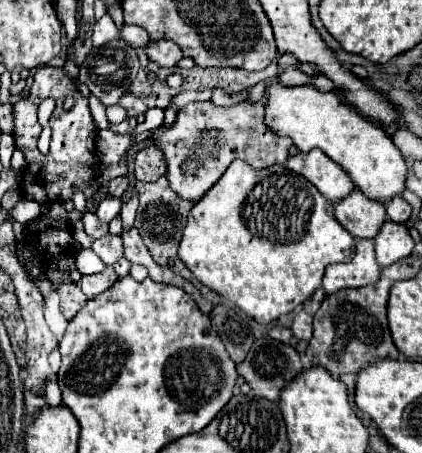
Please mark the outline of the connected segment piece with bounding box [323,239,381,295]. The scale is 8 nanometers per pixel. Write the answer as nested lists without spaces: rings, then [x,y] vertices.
[[[359,239],[355,257],[349,263],[331,265],[325,269],[323,277],[323,289],[327,295],[337,293],[341,289],[353,289],[377,283],[379,279],[379,265],[375,261],[373,241],[371,239]]]

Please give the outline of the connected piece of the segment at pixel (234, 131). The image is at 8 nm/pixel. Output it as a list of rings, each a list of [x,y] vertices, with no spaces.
[[[211,99],[203,101],[203,103],[189,103],[183,109],[179,109],[179,115],[177,115],[177,119],[171,127],[161,125],[157,129],[151,129],[149,133],[151,133],[149,139],[153,141],[153,145],[163,151],[165,165],[167,165],[169,187],[177,195],[181,195],[181,199],[187,199],[187,201],[193,201],[193,203],[199,201],[203,197],[203,193],[209,191],[219,181],[219,177],[225,173],[225,169],[235,159],[245,161],[253,169],[283,165],[289,157],[289,147],[293,145],[293,141],[289,137],[281,137],[265,125],[265,103],[263,101],[259,101],[259,103],[239,101],[237,105],[231,105],[231,107],[219,107]]]

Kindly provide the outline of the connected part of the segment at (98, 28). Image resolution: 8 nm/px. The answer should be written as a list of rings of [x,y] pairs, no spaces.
[[[103,15],[95,27],[93,27],[93,49],[99,49],[103,47],[105,43],[109,43],[111,39],[115,39],[119,35],[113,19],[109,15]]]

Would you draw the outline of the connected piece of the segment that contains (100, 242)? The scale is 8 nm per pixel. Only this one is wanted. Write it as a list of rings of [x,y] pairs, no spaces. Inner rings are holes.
[[[107,233],[105,237],[93,239],[91,249],[93,249],[93,251],[99,255],[101,261],[107,263],[107,265],[113,265],[117,262],[117,259],[124,257],[121,237],[119,237],[119,235],[111,235],[111,233]]]

